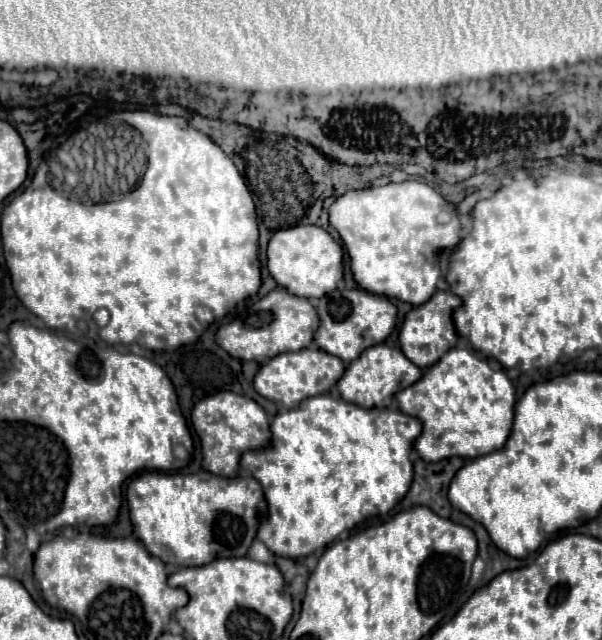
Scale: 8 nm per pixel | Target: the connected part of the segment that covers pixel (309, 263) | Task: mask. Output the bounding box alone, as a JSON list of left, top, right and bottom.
[266,226,342,298]

